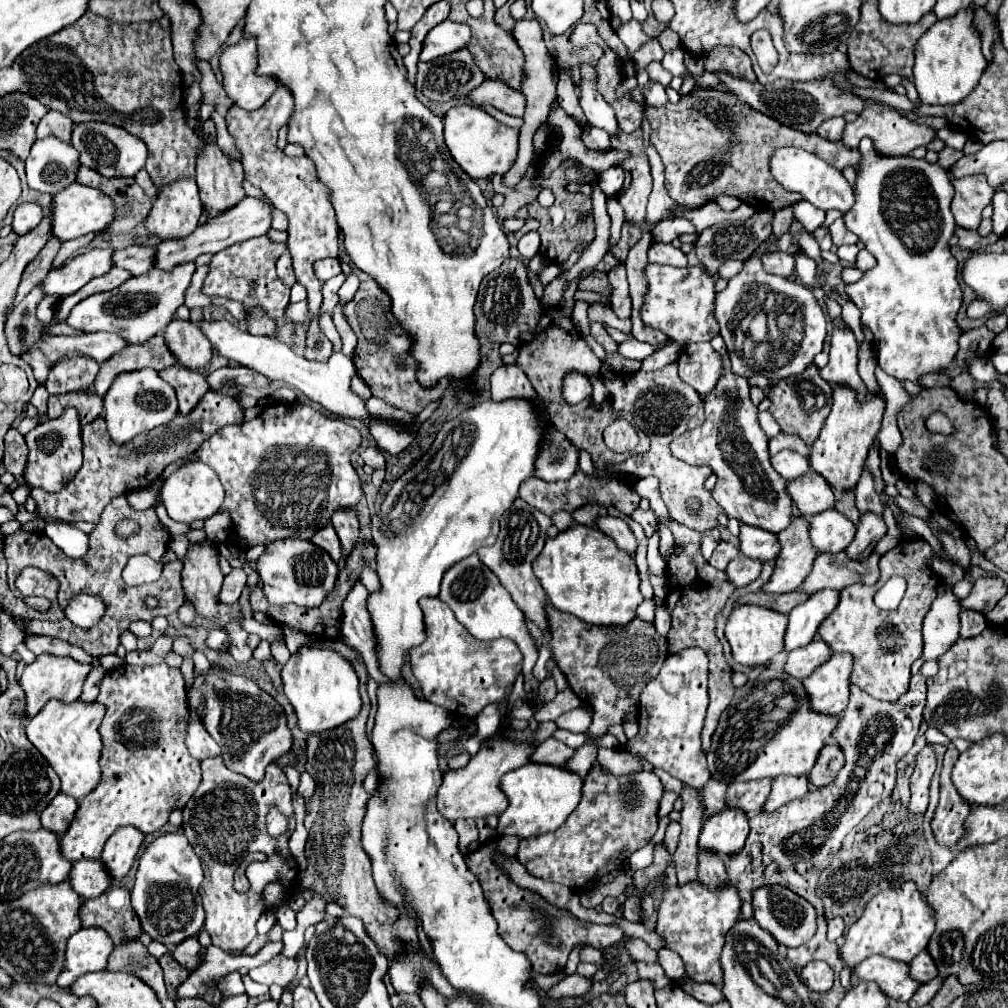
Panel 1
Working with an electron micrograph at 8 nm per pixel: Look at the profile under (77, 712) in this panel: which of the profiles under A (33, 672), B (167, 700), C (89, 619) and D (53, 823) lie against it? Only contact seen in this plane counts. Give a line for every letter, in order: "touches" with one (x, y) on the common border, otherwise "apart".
A: touches (51, 699)
B: touches (100, 750)
C: apart
D: touches (69, 795)

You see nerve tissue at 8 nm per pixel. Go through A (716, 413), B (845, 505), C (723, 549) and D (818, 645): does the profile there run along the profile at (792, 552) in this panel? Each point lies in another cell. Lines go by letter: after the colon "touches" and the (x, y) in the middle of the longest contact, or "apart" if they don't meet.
A: touches (786, 526)
B: apart
C: apart
D: apart

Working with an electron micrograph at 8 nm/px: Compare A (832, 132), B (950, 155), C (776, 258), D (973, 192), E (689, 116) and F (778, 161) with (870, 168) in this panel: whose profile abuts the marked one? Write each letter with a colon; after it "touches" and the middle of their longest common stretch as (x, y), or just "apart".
A: apart
B: touches (942, 167)
C: apart
D: touches (951, 201)
E: touches (859, 157)
F: touches (853, 201)

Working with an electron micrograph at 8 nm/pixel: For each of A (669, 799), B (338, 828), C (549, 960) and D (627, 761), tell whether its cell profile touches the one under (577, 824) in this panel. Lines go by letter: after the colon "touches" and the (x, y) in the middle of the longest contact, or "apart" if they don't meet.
A: touches (659, 804)
B: apart
C: touches (518, 846)
D: touches (613, 773)

